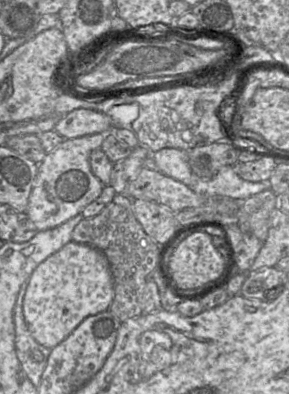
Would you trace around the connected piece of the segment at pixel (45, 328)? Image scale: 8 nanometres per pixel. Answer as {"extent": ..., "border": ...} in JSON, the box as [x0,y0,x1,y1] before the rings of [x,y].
{"extent":[23,240,114,349],"border":[[[73,240],[33,271],[23,300],[24,319],[31,336],[53,349],[88,316],[109,310],[114,299],[110,263],[99,249]]]}

